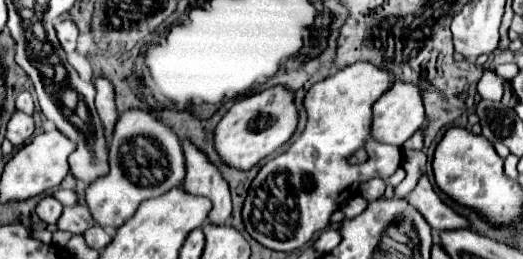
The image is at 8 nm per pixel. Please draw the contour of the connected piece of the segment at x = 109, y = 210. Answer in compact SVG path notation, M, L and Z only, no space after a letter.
M129 110L117 120L109 142L109 166L109 174L97 178L85 192L87 206L103 228L119 228L137 212L143 200L179 188L185 180L185 156L179 138L161 120L143 110Z

